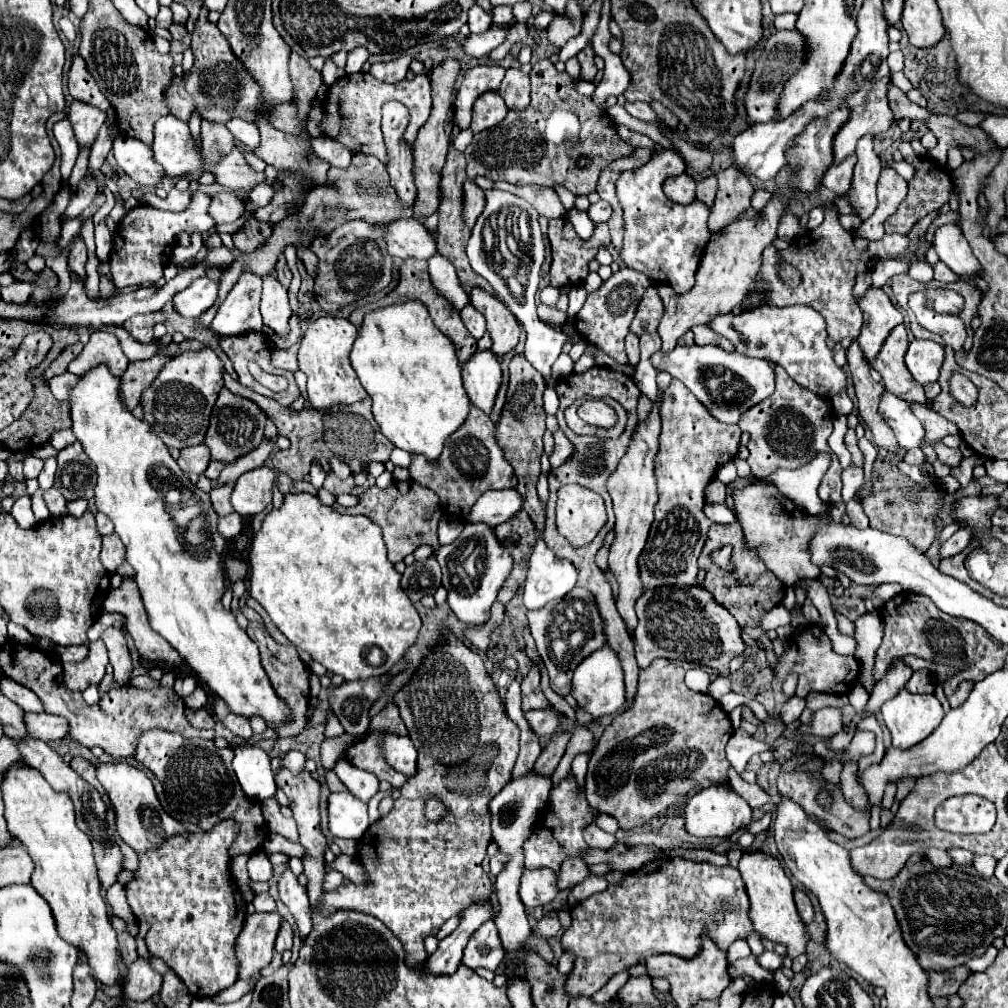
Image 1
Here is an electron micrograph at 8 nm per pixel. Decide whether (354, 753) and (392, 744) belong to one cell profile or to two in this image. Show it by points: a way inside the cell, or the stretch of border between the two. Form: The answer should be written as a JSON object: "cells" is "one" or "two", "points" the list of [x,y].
{"cells":"two","points":[[383,733],[381,747],[384,751],[384,756],[387,760],[387,763],[389,763],[389,765],[393,767],[395,771],[405,774],[408,778]]}

